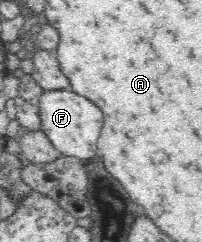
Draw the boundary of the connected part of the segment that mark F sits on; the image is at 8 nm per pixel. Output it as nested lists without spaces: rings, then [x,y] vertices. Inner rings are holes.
[[[70,89],[45,91],[37,103],[41,119],[41,129],[48,136],[53,146],[65,157],[93,158],[97,150],[97,140],[101,136],[101,128],[105,122],[103,112],[91,104],[87,98],[83,100],[81,96]],[[83,114],[85,114],[85,124],[83,124]]]

